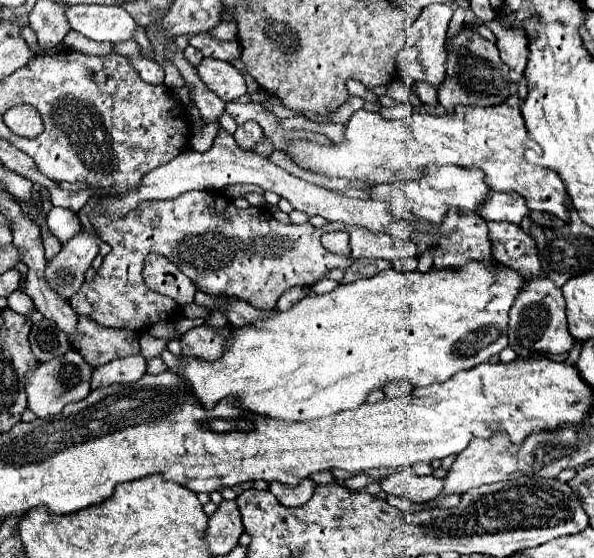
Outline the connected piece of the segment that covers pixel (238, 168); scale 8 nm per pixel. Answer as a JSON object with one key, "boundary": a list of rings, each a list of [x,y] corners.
{"boundary":[[[224,128],[218,130],[214,144],[208,152],[200,154],[196,150],[184,150],[172,162],[150,170],[142,178],[142,182],[136,190],[128,190],[128,192],[122,192],[116,196],[102,198],[100,204],[104,206],[104,212],[108,214],[108,218],[124,218],[130,210],[134,210],[144,200],[170,200],[170,198],[176,198],[190,190],[220,190],[224,186],[232,186],[232,184],[256,184],[268,192],[276,192],[280,198],[286,198],[296,210],[306,212],[308,216],[318,214],[318,216],[326,218],[328,222],[340,220],[348,226],[362,226],[370,232],[384,232],[390,222],[396,222],[396,218],[390,216],[386,202],[376,202],[370,198],[368,200],[348,198],[344,194],[336,194],[336,192],[324,188],[324,186],[310,184],[302,178],[296,178],[290,172],[286,172],[284,168],[270,162],[266,156],[260,156],[256,150],[242,150],[234,142],[232,134],[228,134]]]}

